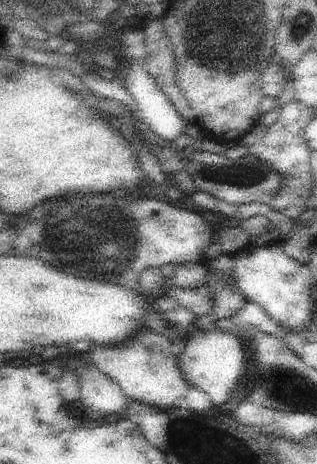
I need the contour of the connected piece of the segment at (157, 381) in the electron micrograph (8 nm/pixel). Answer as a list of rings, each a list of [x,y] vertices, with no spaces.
[[[143,329],[133,339],[129,339],[127,343],[113,345],[113,347],[91,343],[89,361],[103,375],[113,379],[119,385],[119,389],[127,395],[129,401],[139,401],[139,403],[157,407],[161,411],[181,407],[183,395],[189,387],[189,383],[183,379],[183,373],[179,369],[177,349],[169,341],[169,337],[159,335],[151,329]]]

